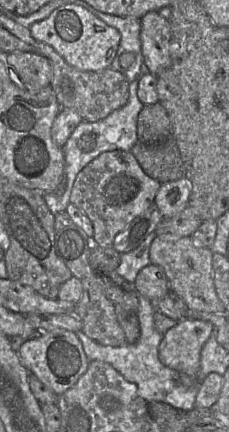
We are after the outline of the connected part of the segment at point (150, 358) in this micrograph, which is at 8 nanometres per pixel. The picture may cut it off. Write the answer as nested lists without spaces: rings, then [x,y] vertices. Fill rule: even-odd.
[[[139,294],[139,307],[137,316],[139,320],[140,336],[136,343],[125,344],[120,347],[104,346],[96,343],[84,334],[82,330],[76,333],[88,360],[99,360],[110,364],[128,382],[137,386],[140,397],[148,403],[159,401],[167,403],[177,409],[192,410],[195,407],[195,399],[200,389],[200,380],[192,379],[184,373],[179,373],[163,365],[158,358],[158,348],[164,334],[159,333],[154,326],[155,306],[145,297]]]

